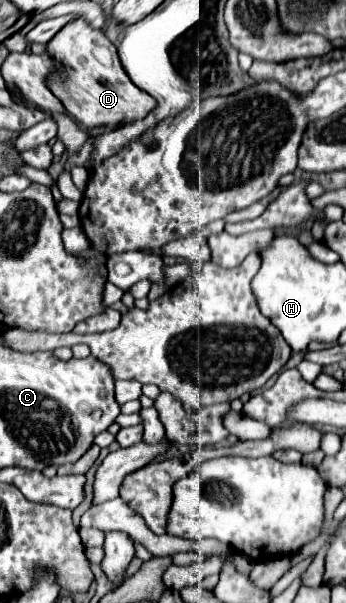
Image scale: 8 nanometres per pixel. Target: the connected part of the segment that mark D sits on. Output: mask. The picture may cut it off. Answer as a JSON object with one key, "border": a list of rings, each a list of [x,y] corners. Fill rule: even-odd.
{"border":[[[82,17],[70,21],[48,43],[48,53],[64,63],[66,77],[52,77],[50,89],[64,101],[70,117],[74,117],[84,129],[116,129],[144,119],[158,99],[140,89],[128,77],[116,45],[106,37],[102,29],[90,27]]]}

